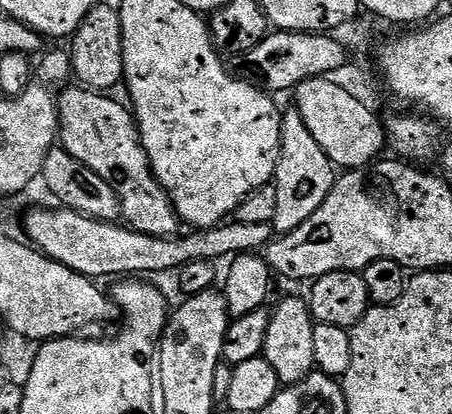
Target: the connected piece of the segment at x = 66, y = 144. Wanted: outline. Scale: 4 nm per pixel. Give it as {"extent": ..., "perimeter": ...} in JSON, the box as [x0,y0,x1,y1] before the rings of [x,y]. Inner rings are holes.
{"extent":[58,84,181,238],"perimeter":[[[79,84],[61,89],[58,94],[59,145],[70,152],[74,160],[86,164],[86,168],[92,172],[98,172],[98,176],[102,176],[102,180],[114,188],[120,201],[123,221],[131,229],[159,238],[179,235],[181,220],[168,193],[154,176],[144,145],[140,143],[140,129],[136,126],[131,109],[121,102],[115,102],[107,93],[89,90]]]}

